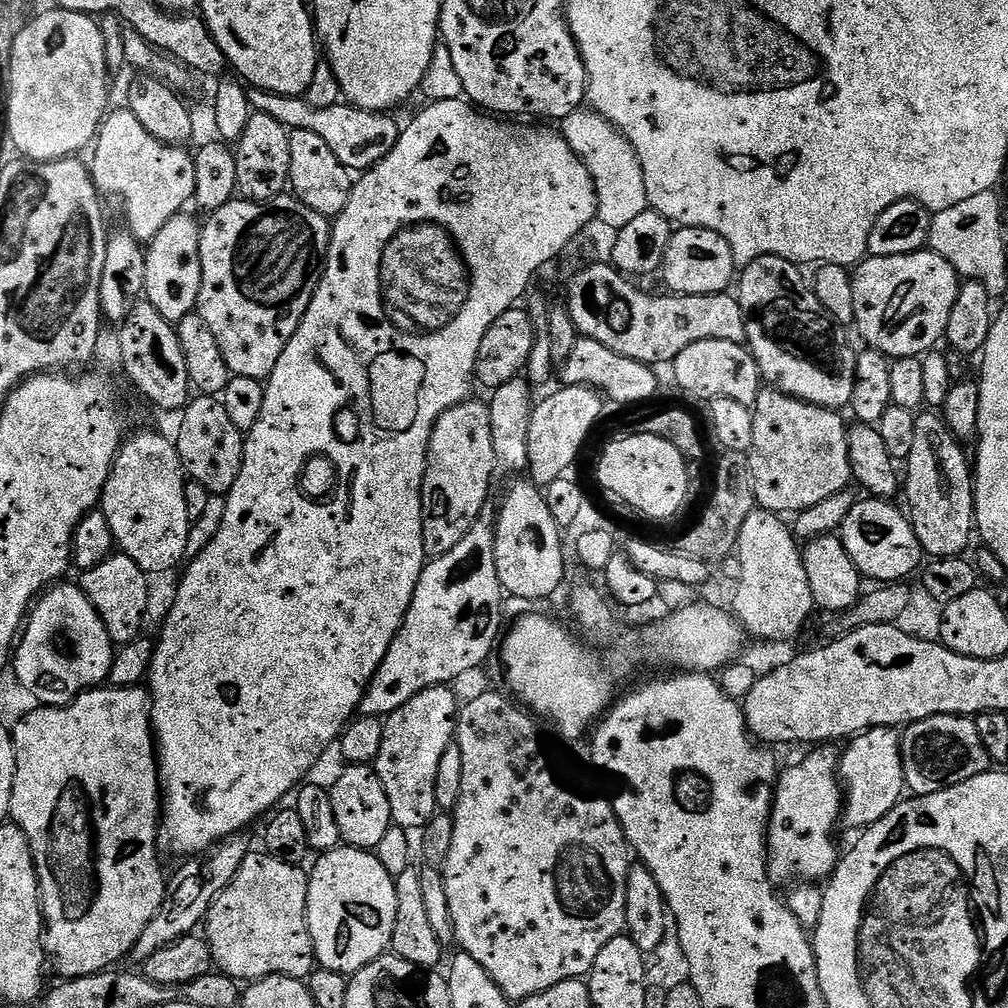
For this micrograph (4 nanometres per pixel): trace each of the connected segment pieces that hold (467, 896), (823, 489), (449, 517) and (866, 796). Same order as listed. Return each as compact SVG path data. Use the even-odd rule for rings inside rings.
M484 692L481 696L474 697L465 708L463 705L459 709L456 717L454 747L460 751L462 758L462 794L452 816L454 842L450 842L450 854L444 863L442 875L455 947L470 954L470 958L474 958L474 962L478 962L478 966L482 966L482 970L490 974L490 978L500 987L507 1000L519 1002L558 986L558 982L587 977L598 954L602 954L602 946L606 946L610 938L625 931L626 878L630 867L630 849L612 809L611 799L607 795L600 796L599 790L592 785L591 778L580 769L579 762L570 753L560 752L559 746L539 728L541 725L523 707L517 706L501 692Z
M771 386L765 387L752 408L754 438L746 455L752 471L752 489L761 509L795 514L853 483L848 457L849 425L839 411L808 404Z
M469 398L448 408L440 415L428 443L428 465L424 471L424 485L420 491L422 502L422 526L424 527L425 557L435 558L454 550L462 538L474 526L480 511L489 503L488 487L492 484L496 459L494 442L490 438L490 414L488 405L482 399Z
M870 728L851 737L848 749L838 760L838 775L842 785L843 827L863 830L877 824L894 810L906 792L904 767L900 757L901 733L896 728Z

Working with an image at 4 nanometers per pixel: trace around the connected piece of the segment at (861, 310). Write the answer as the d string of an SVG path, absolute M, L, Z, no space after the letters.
M921 250L902 254L901 256L868 256L855 265L852 272L854 286L854 321L855 327L860 327L864 335L864 344L870 348L877 348L889 358L901 356L923 357L925 353L933 351L938 342L945 339L950 312L954 309L954 302L959 296L962 278L937 252Z

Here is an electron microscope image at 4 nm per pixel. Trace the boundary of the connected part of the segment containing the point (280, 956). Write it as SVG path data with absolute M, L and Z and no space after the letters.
M271 854L245 855L234 882L223 888L210 906L202 932L208 942L213 965L237 982L261 980L267 976L289 976L307 981L317 967L314 942L308 929L308 878L303 867L279 860Z

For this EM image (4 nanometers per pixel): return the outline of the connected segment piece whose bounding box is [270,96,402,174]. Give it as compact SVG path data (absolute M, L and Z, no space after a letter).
M272 96L270 102L270 111L274 118L281 120L290 130L305 128L318 134L330 146L330 150L338 154L338 162L342 162L344 168L356 174L363 174L378 162L382 162L382 158L386 158L390 150L394 150L402 131L401 125L396 125L396 120L392 117L395 115L362 110L347 102L325 108L315 108L307 104L303 98L290 96Z

